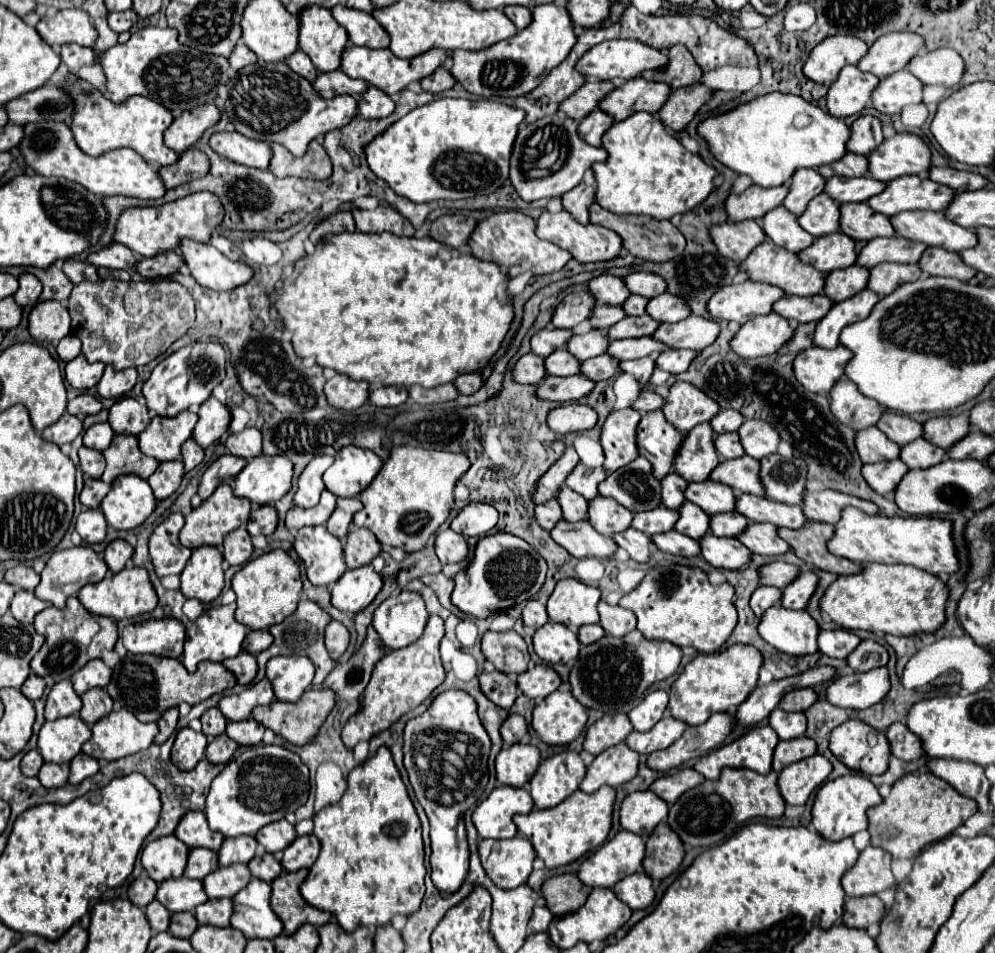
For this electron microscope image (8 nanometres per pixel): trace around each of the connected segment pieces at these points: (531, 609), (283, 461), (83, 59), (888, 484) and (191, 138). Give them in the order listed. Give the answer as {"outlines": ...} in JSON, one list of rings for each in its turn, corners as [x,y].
{"outlines":[[[[529,600],[525,604],[525,608],[523,608],[523,622],[525,622],[525,628],[529,632],[533,632],[533,630],[541,628],[543,624],[547,624],[549,618],[547,618],[545,606],[541,602],[537,602],[537,600]]],[[[257,456],[235,478],[233,492],[253,504],[265,506],[283,498],[291,490],[293,462],[283,456]]],[[[63,44],[59,50],[59,56],[71,72],[79,72],[81,66],[95,62],[95,52],[91,48],[79,46],[79,44]]],[[[897,458],[895,462],[877,462],[877,464],[865,464],[863,466],[863,478],[871,488],[875,488],[879,494],[893,494],[899,486],[901,478],[907,474],[907,466]]],[[[215,104],[197,106],[195,110],[187,110],[187,114],[181,114],[173,120],[173,124],[167,128],[165,142],[173,150],[187,152],[207,128],[215,126],[221,120],[221,110]]]]}

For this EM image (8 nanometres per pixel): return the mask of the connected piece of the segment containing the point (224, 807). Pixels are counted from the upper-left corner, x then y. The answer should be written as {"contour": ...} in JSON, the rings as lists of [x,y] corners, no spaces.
{"contour":[[[251,746],[243,750],[239,756],[231,758],[225,768],[213,778],[211,790],[207,794],[207,804],[205,804],[205,816],[211,826],[211,830],[221,832],[225,838],[229,836],[241,836],[241,834],[257,834],[263,826],[277,822],[285,818],[287,812],[295,812],[299,806],[307,802],[309,796],[309,770],[307,766],[299,760],[297,754],[281,748],[281,746]]]}

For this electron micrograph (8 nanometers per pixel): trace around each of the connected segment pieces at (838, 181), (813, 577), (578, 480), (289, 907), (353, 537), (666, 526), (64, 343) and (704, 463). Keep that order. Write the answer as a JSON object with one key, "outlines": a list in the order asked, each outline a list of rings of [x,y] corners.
{"outlines":[[[[861,176],[861,178],[829,178],[825,192],[831,194],[837,202],[867,202],[869,198],[881,194],[885,190],[885,182],[879,182],[871,176]]],[[[803,570],[803,574],[799,574],[799,578],[795,578],[795,582],[787,586],[787,590],[783,592],[781,606],[787,610],[805,610],[817,584],[819,584],[817,574]]],[[[577,464],[575,470],[573,470],[573,472],[569,474],[569,478],[567,478],[567,486],[569,486],[571,490],[575,490],[577,494],[581,494],[583,498],[593,500],[593,498],[599,496],[597,486],[599,486],[605,478],[607,478],[607,472],[605,472],[603,468],[591,470],[591,468],[583,466],[583,464]]],[[[301,868],[297,872],[281,872],[279,878],[271,882],[271,908],[277,918],[283,922],[283,932],[293,934],[303,924],[323,926],[331,920],[331,914],[325,910],[317,910],[307,904],[299,892],[299,886],[307,878],[309,870]]],[[[351,528],[345,544],[345,562],[347,568],[365,566],[381,552],[381,544],[375,534],[367,528]]],[[[661,506],[659,510],[635,514],[633,516],[633,528],[641,530],[643,534],[653,536],[653,534],[661,534],[661,532],[673,530],[677,520],[679,520],[679,512],[677,510],[669,510],[669,508]]],[[[73,334],[65,336],[65,338],[57,344],[57,354],[59,354],[59,358],[65,360],[65,362],[73,360],[75,356],[79,356],[79,354],[81,354],[81,342],[79,342],[79,338],[73,336]]],[[[709,422],[695,426],[687,434],[687,442],[683,442],[683,450],[679,450],[679,458],[675,458],[675,472],[683,476],[687,482],[705,482],[711,472],[717,468],[719,454],[713,446],[715,432]]]]}

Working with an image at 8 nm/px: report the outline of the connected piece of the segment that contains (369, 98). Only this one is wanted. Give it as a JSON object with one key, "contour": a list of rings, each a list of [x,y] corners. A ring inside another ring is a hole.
{"contour":[[[369,88],[365,94],[361,94],[361,102],[359,102],[359,114],[367,120],[375,120],[375,118],[387,118],[393,114],[395,110],[395,102],[391,100],[391,96],[387,96],[383,90],[379,88]]]}

